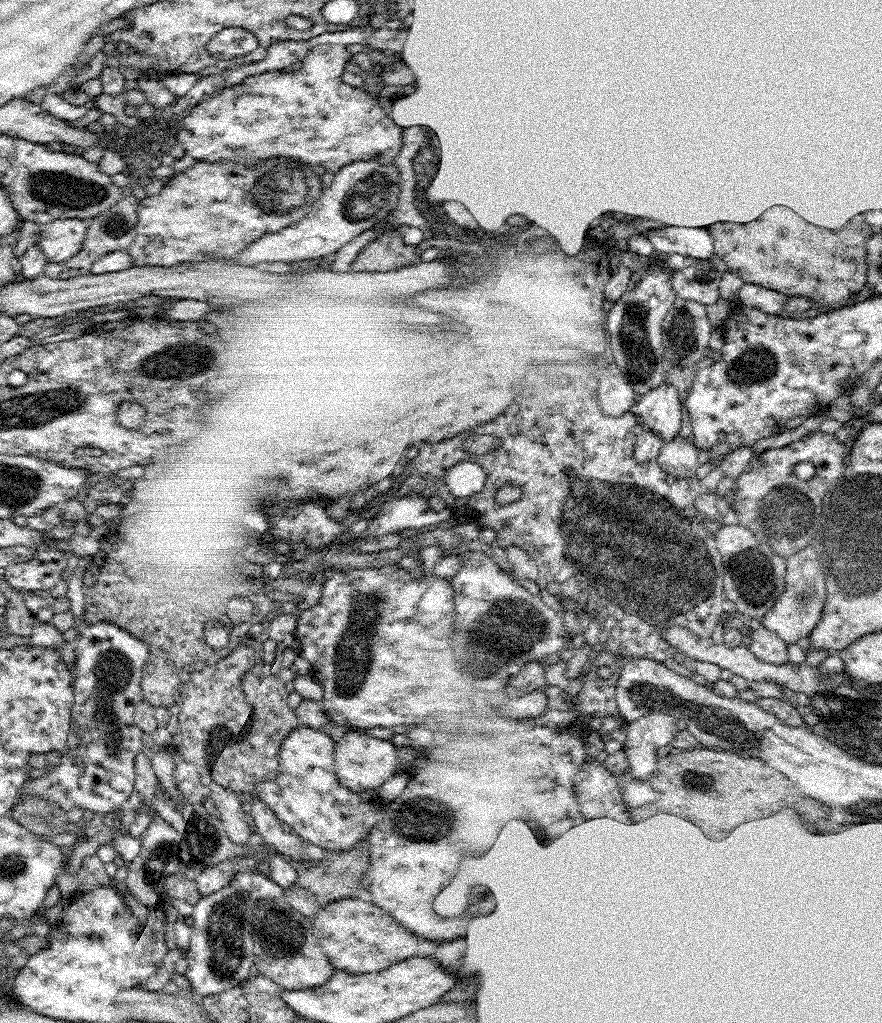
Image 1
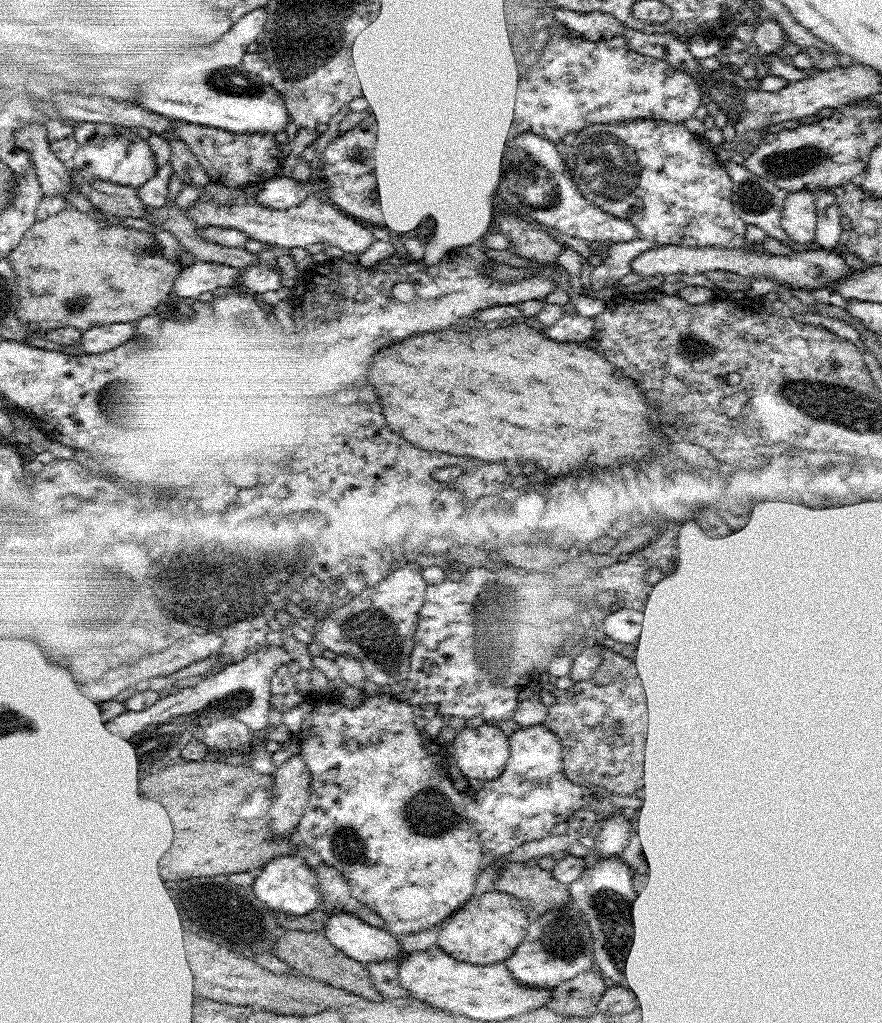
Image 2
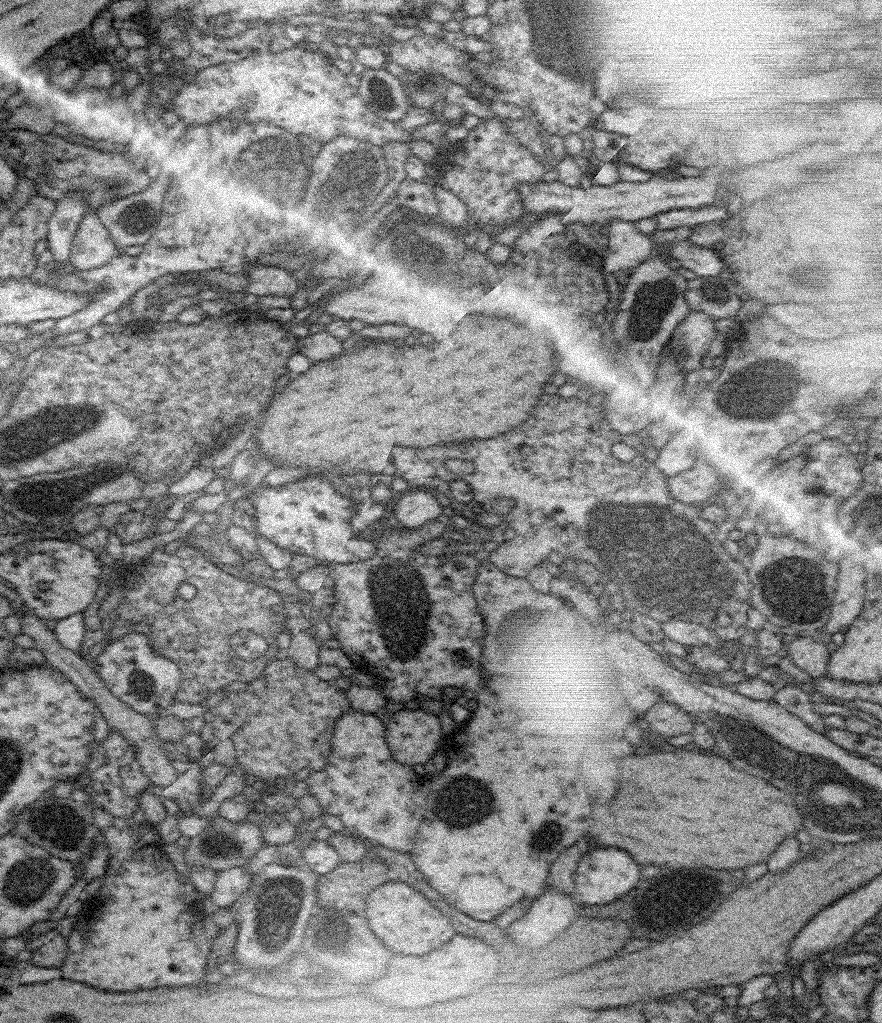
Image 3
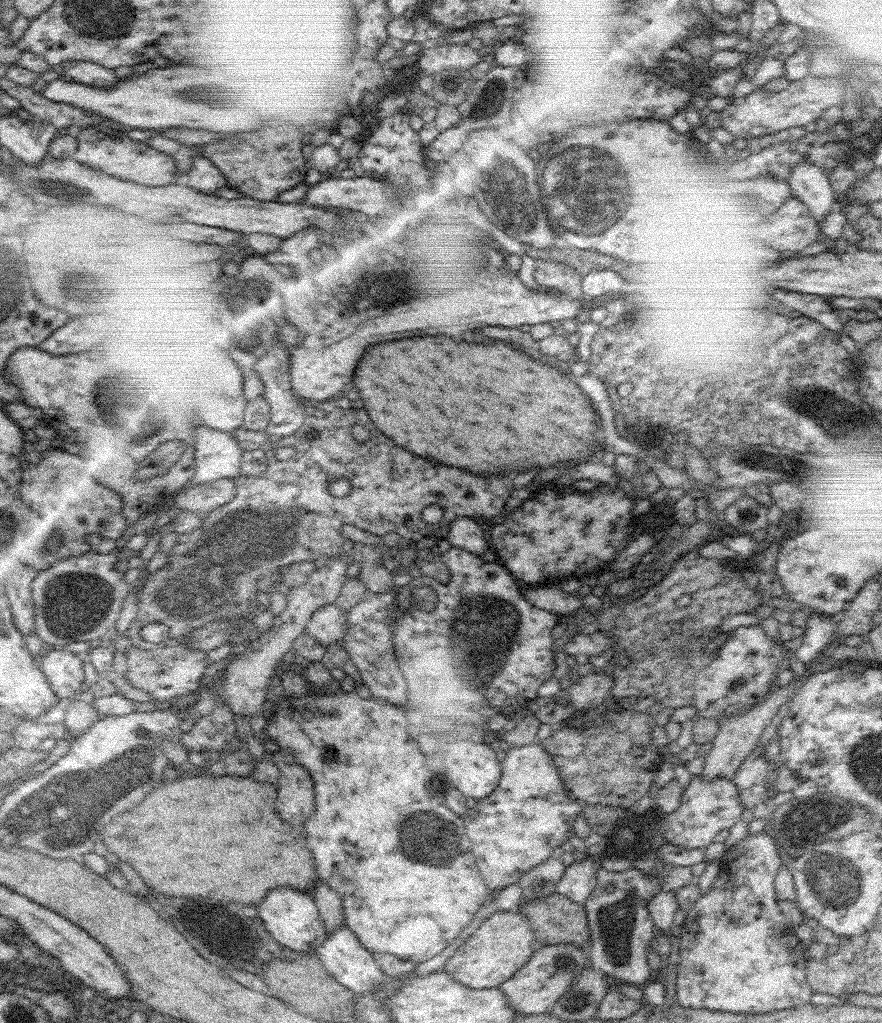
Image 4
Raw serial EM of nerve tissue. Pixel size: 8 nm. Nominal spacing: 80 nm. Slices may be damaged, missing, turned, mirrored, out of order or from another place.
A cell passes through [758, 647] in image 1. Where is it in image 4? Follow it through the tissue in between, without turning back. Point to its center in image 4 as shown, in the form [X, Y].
[63, 671]

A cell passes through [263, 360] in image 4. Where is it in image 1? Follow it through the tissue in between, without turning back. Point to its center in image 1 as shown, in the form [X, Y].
[614, 394]

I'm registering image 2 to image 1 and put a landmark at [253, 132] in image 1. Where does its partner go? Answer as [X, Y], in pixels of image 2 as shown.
[630, 102]

